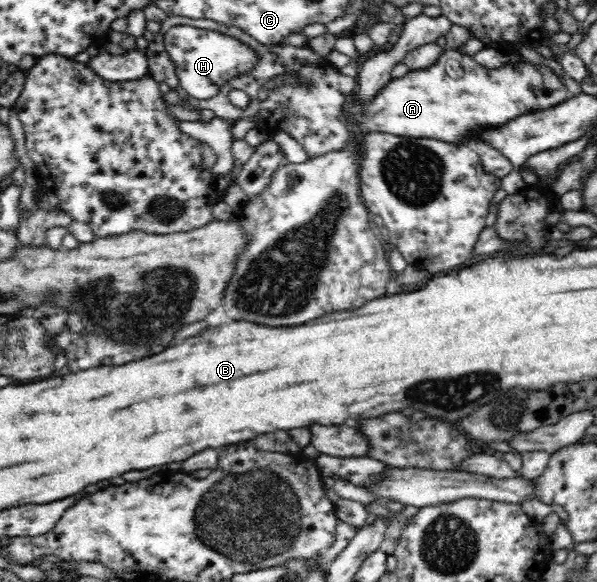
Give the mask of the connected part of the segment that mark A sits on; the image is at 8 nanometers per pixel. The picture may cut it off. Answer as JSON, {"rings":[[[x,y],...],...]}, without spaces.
{"rings":[[[446,48],[439,56],[439,60],[426,69],[410,70],[402,77],[391,78],[385,86],[377,90],[377,94],[369,102],[360,100],[358,93],[355,92],[351,94],[349,102],[345,102],[345,106],[341,107],[343,115],[346,115],[347,129],[351,134],[382,132],[402,137],[435,138],[459,144],[465,136],[479,132],[481,128],[505,124],[521,114],[551,108],[572,96],[559,75],[542,63],[535,65],[524,59],[514,63],[505,62],[500,67],[487,68],[473,61],[471,55],[458,49]]]}

